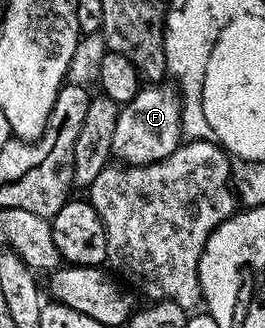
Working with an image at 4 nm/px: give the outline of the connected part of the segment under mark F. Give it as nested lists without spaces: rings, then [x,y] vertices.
[[[147,84],[133,96],[133,100],[122,103],[117,128],[113,128],[111,153],[120,163],[148,166],[169,157],[181,145],[182,138],[178,89],[171,84]]]

